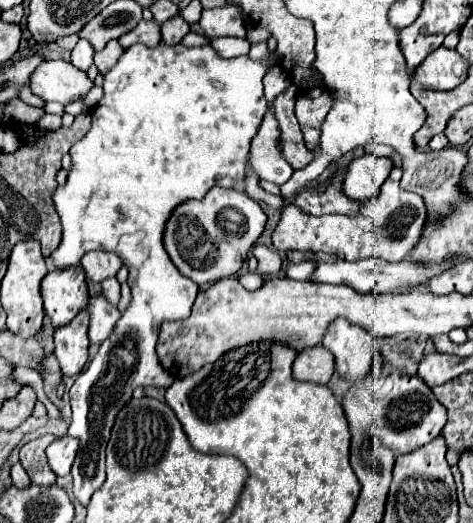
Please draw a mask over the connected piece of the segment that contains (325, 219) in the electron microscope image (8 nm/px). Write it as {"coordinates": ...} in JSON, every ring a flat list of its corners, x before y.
{"coordinates":[[386,179,380,193,364,203,358,215,308,215,298,205,288,205,272,233,272,245,280,253,288,251,310,251,330,253,344,261,358,261,380,257,386,261,402,261,408,249,414,249,426,221,426,207,422,197,416,193,402,191,398,181]]}

